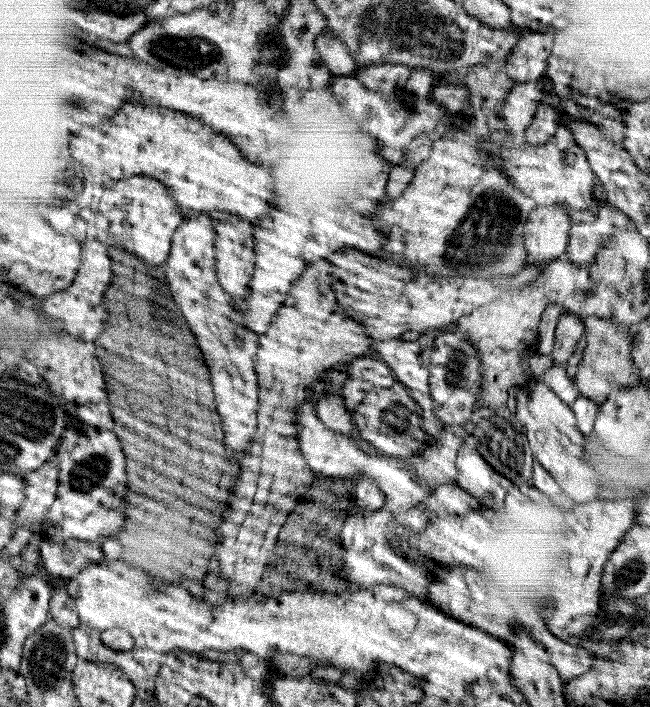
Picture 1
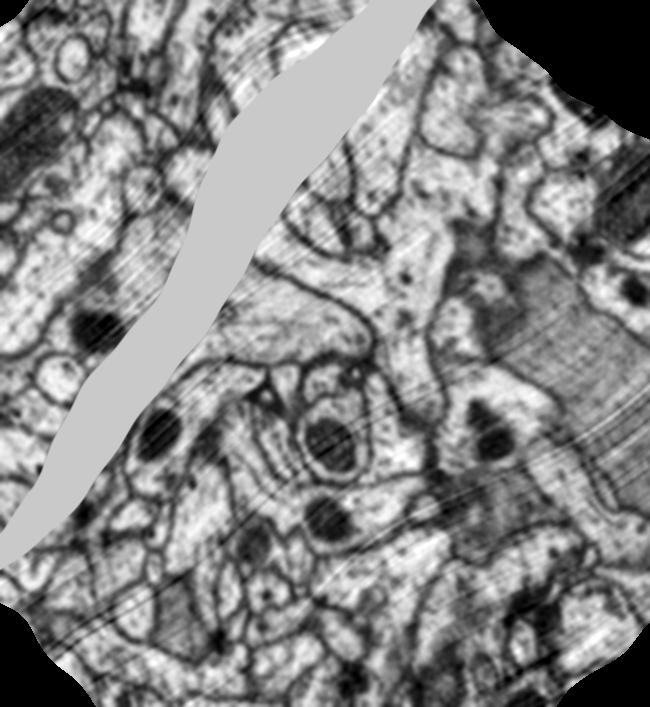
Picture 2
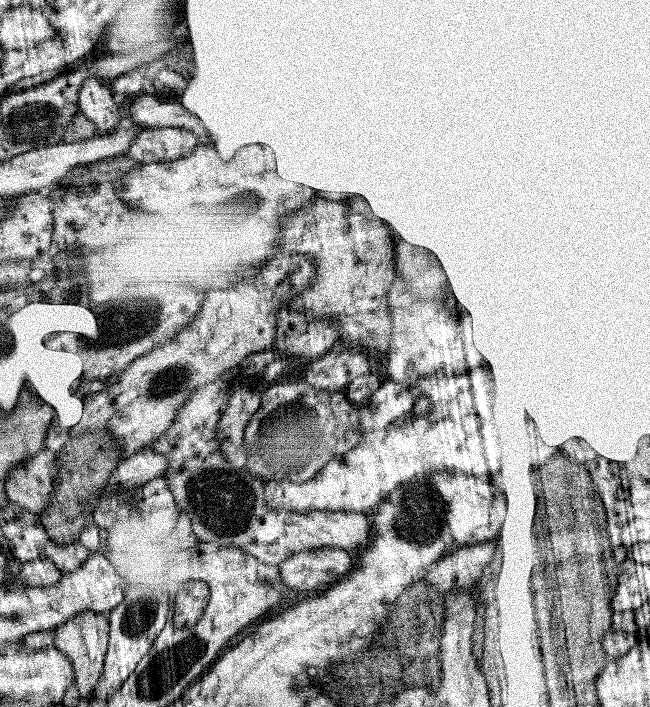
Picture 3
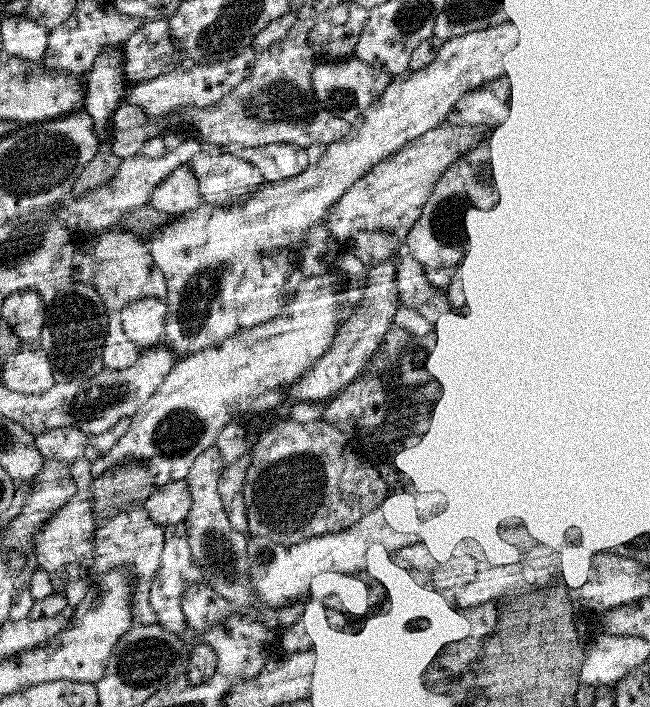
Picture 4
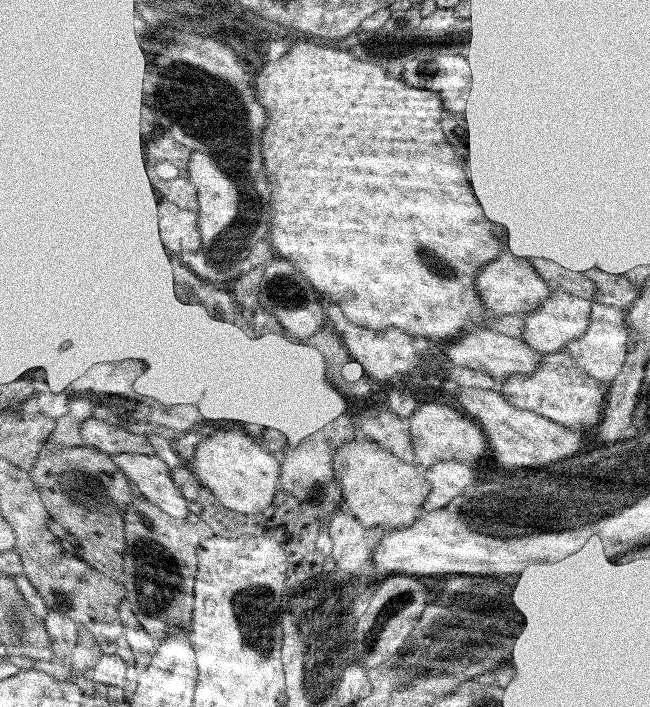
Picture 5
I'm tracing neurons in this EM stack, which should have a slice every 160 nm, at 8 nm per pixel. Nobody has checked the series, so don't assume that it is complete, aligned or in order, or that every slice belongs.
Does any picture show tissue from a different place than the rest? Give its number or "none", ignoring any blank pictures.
5

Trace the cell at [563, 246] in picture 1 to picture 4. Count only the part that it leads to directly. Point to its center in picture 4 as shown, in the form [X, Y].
[143, 320]

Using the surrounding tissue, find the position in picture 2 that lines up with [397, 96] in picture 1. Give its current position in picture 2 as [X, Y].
[67, 182]

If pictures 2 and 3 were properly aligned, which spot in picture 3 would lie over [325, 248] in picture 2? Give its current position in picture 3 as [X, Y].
[414, 276]

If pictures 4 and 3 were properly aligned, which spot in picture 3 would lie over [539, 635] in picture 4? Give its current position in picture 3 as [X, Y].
[573, 570]

